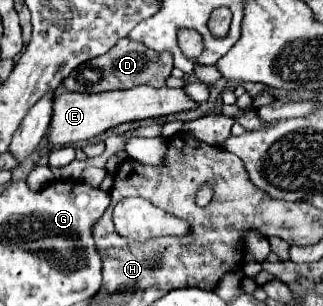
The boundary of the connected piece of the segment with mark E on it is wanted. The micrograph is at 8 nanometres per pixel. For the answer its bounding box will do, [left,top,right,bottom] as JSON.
[47,86,197,146]

